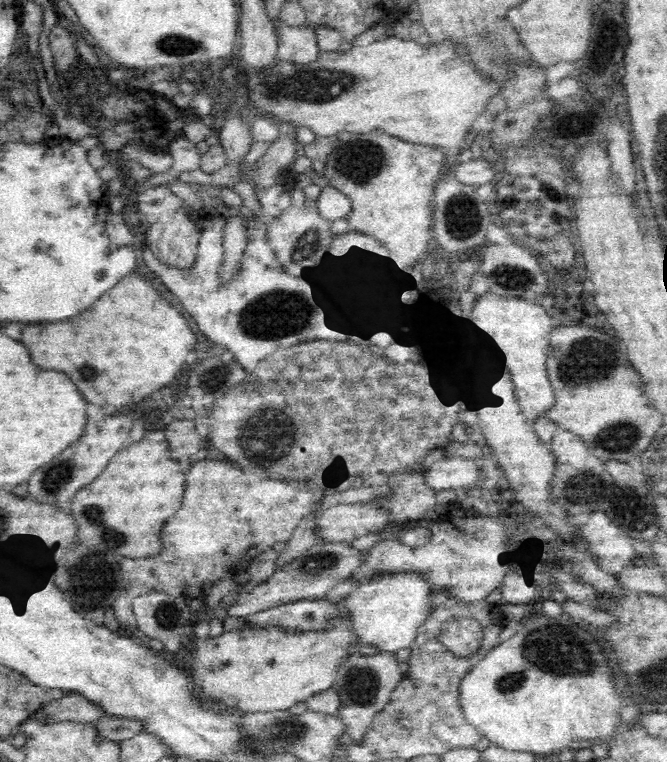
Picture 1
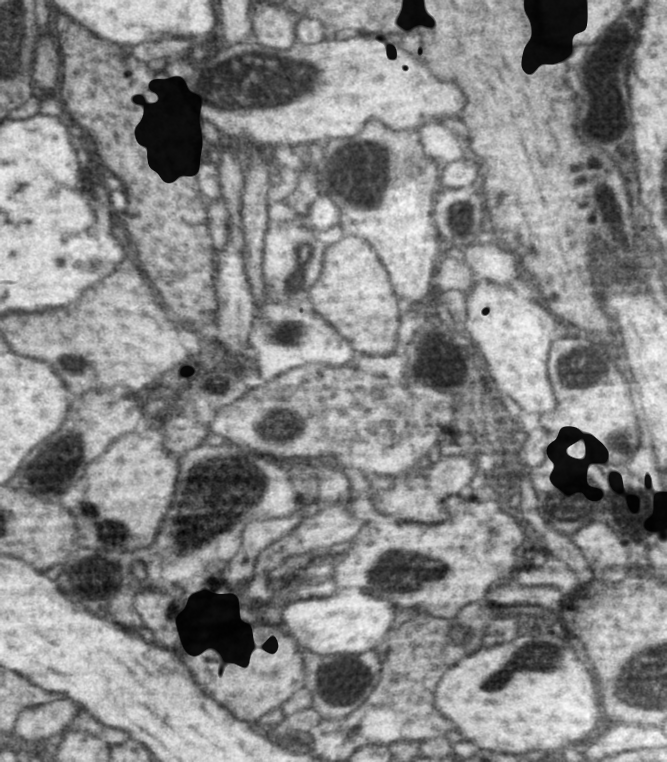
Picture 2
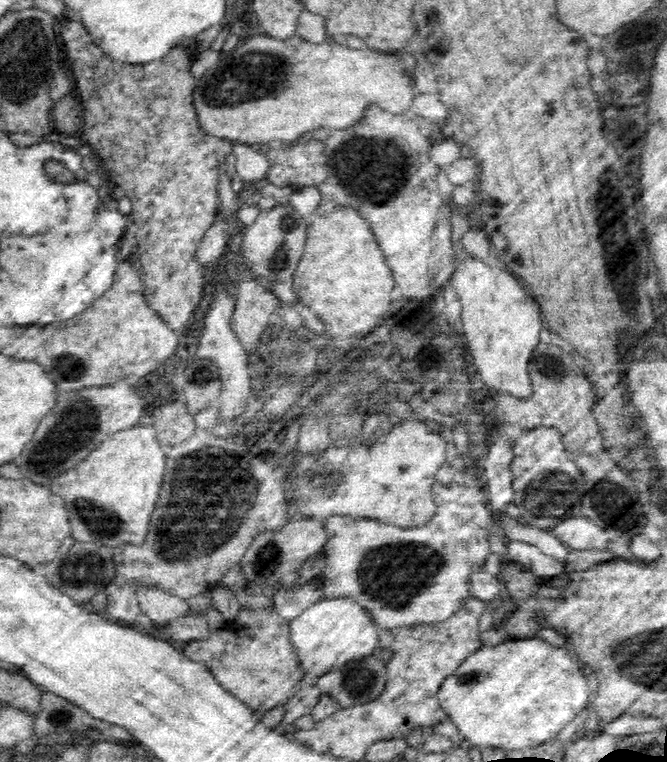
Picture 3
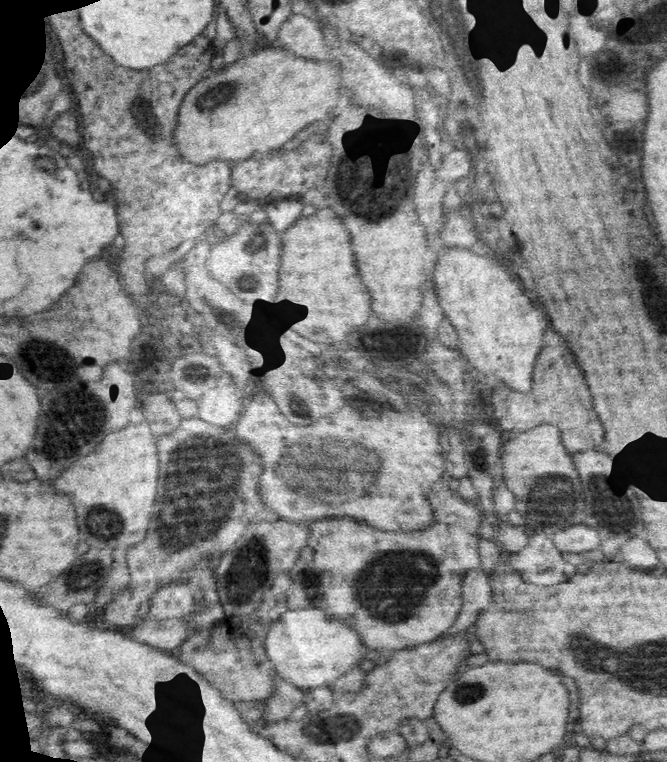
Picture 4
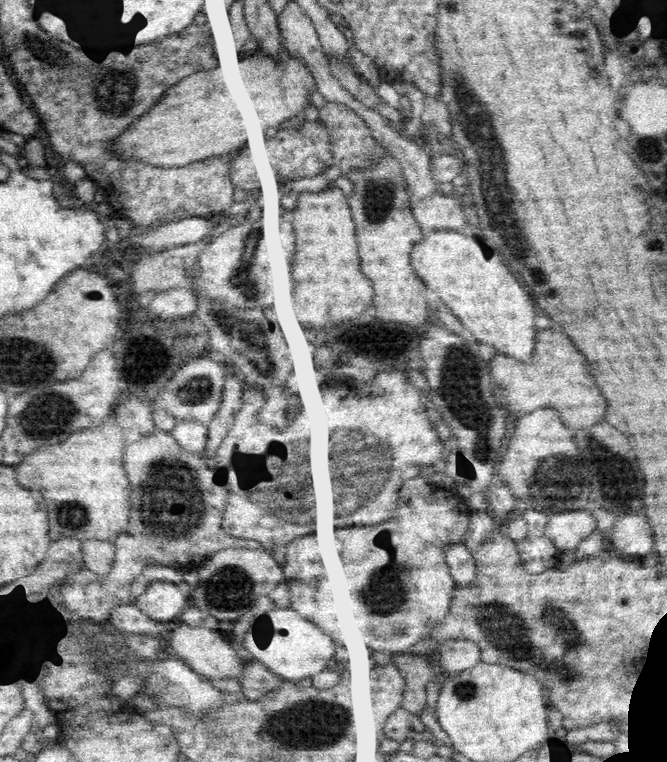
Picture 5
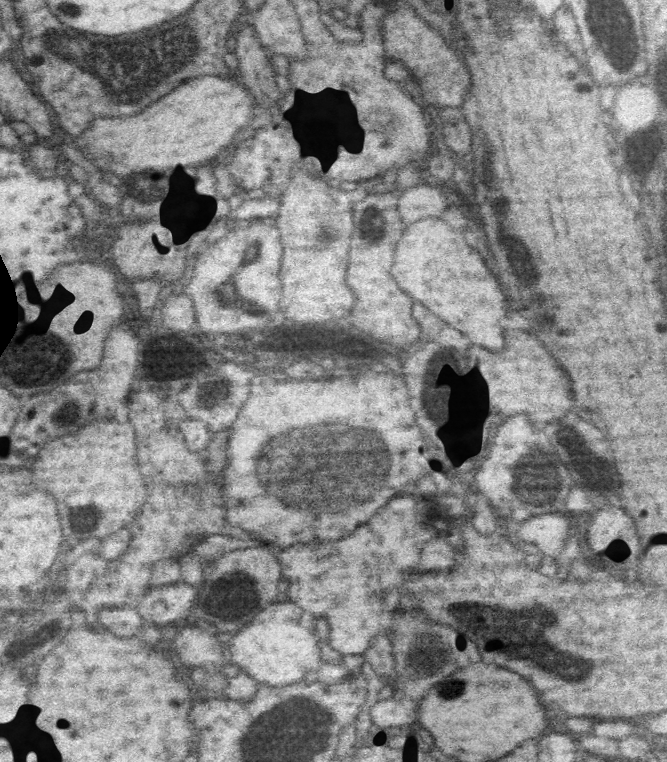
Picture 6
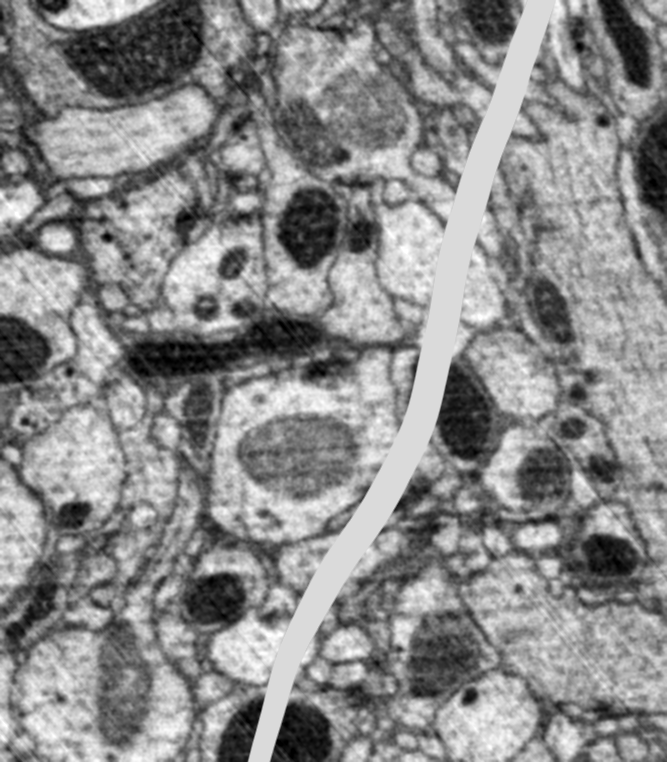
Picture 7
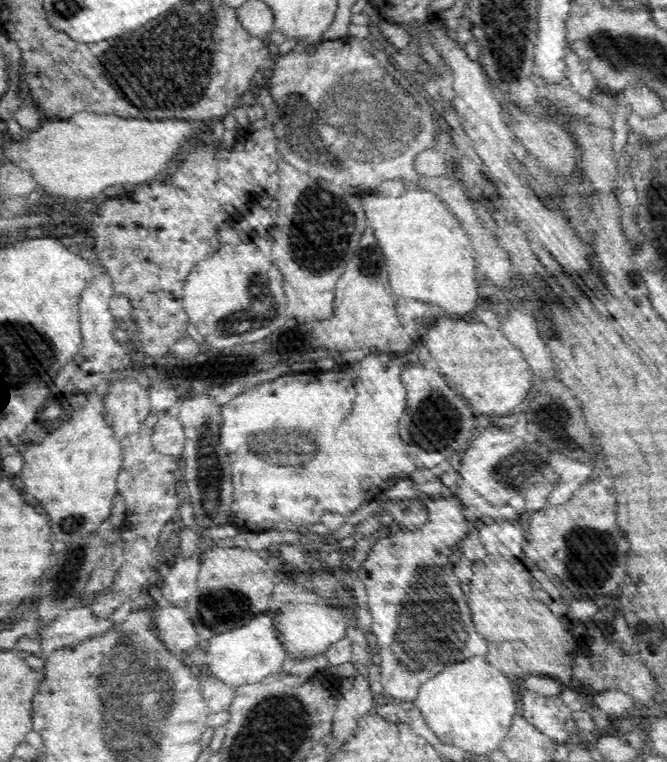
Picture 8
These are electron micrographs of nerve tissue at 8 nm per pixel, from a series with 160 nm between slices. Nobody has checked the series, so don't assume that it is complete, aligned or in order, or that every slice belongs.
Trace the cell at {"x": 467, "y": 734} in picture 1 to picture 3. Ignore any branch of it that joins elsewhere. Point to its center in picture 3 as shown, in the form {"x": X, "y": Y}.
{"x": 425, "y": 655}

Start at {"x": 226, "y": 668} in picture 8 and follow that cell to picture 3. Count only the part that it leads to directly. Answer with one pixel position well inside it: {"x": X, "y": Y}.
{"x": 325, "y": 637}

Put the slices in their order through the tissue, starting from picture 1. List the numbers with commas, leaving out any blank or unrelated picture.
1, 2, 3, 4, 5, 6, 7, 8

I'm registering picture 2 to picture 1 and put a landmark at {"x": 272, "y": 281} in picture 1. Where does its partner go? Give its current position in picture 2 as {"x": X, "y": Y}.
{"x": 282, "y": 297}

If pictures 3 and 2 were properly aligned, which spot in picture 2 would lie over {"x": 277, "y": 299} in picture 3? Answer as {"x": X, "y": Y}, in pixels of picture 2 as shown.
{"x": 287, "y": 323}

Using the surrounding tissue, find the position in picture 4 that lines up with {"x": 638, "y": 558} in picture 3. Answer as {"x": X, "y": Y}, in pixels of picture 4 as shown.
{"x": 642, "y": 568}

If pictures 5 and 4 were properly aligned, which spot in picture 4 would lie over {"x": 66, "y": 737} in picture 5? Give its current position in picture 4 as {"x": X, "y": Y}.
{"x": 72, "y": 750}

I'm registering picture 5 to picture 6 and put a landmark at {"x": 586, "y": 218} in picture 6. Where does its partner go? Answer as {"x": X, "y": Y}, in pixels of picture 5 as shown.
{"x": 599, "y": 215}

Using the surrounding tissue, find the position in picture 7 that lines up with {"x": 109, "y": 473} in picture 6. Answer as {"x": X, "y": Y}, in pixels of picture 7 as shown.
{"x": 99, "y": 469}

